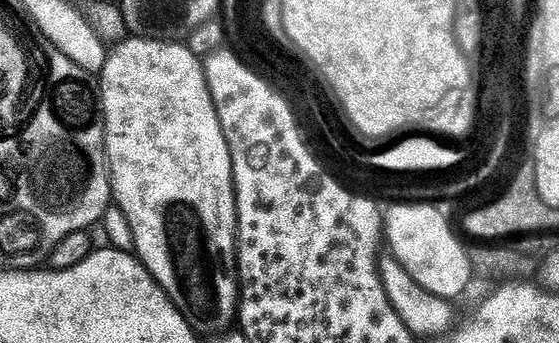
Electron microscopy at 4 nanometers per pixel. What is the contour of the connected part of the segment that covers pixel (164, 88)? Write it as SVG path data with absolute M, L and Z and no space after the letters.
M127 36L109 50L106 66L100 80L100 112L106 127L106 157L110 161L110 188L112 201L128 221L134 236L134 250L139 261L154 277L154 282L163 289L170 302L181 311L187 321L199 326L210 325L213 321L235 320L238 311L240 286L236 268L236 246L238 244L238 201L234 197L234 168L224 131L220 127L218 112L208 87L208 79L203 62L185 44L172 41L155 41L152 37Z

